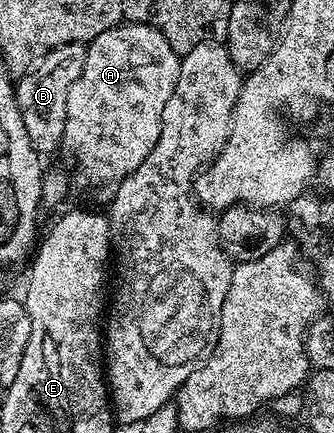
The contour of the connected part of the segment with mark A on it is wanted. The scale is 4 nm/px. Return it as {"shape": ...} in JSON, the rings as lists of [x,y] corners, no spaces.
{"shape":[[[119,23],[96,35],[96,39],[86,45],[84,71],[80,71],[80,79],[72,83],[72,91],[68,91],[68,111],[61,143],[67,155],[74,157],[72,189],[86,200],[83,202],[105,206],[114,198],[124,179],[148,159],[148,151],[152,151],[156,139],[160,139],[164,103],[168,103],[172,91],[176,91],[181,66],[180,54],[151,25]]]}

